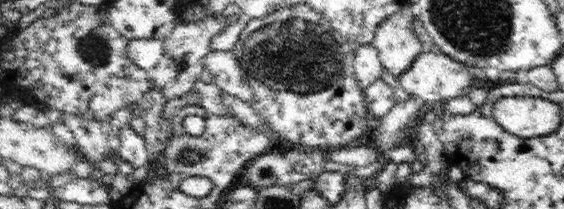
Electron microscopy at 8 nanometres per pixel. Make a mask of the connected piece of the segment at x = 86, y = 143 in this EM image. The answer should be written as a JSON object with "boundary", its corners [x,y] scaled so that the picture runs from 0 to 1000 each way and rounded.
{"boundary":[[[105,526],[110,579],[121,603],[129,636],[135,670],[133,703],[156,766],[176,775],[188,746],[193,694],[190,660],[193,660],[193,574],[197,555],[186,565],[183,579],[167,579],[152,569],[122,536]]]}

